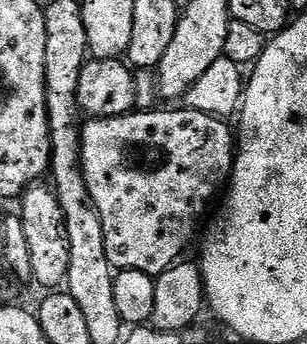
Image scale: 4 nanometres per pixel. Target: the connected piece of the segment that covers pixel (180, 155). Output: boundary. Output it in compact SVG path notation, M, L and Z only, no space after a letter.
M153 107L148 111L134 111L131 113L125 114L124 117L103 117L92 122L93 125L88 129L88 127L82 128L81 130L81 168L85 170L85 182L89 188L89 194L91 199L95 203L95 207L101 213L101 230L103 231L103 239L105 240L105 250L107 251L107 259L109 260L110 265L113 266L114 270L120 271L123 269L134 269L135 271L143 271L144 273L158 274L163 271L167 271L171 266L182 256L181 252L189 245L189 240L193 237L193 232L197 229L197 220L205 213L205 204L216 195L217 192L220 194L222 192L223 186L228 182L232 172L233 172L233 159L235 156L235 133L231 128L228 129L225 126L226 122L222 118L213 116L211 114L205 114L203 111L190 109L188 107L181 107L181 109L173 109L177 107L165 107L165 110L159 109L159 107Z

